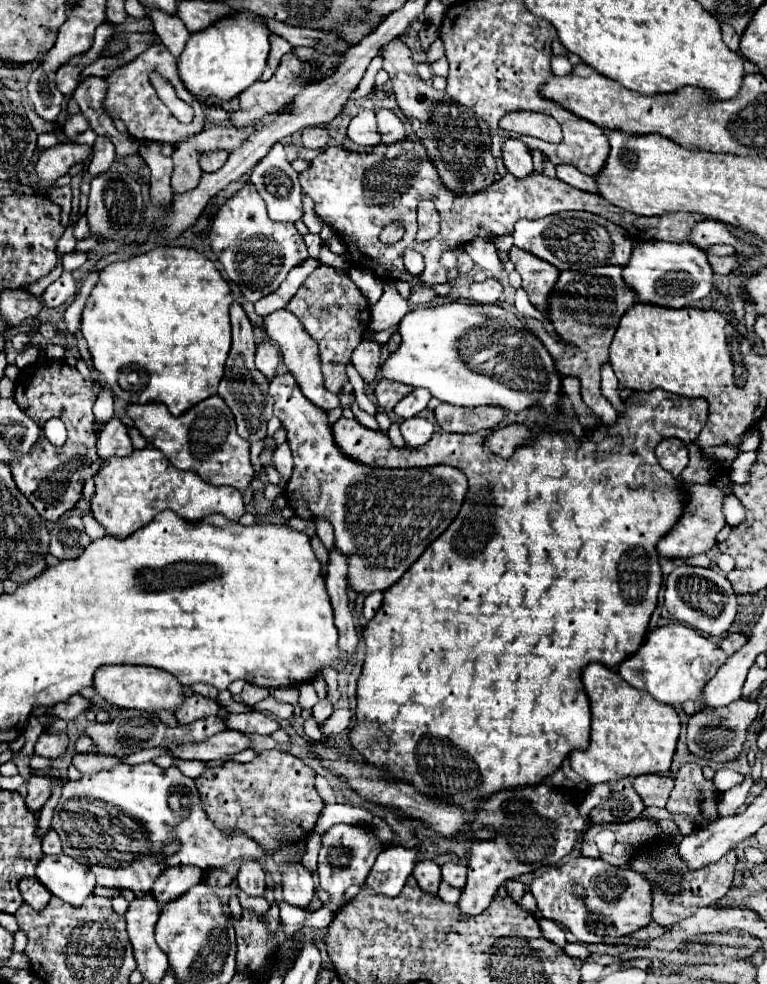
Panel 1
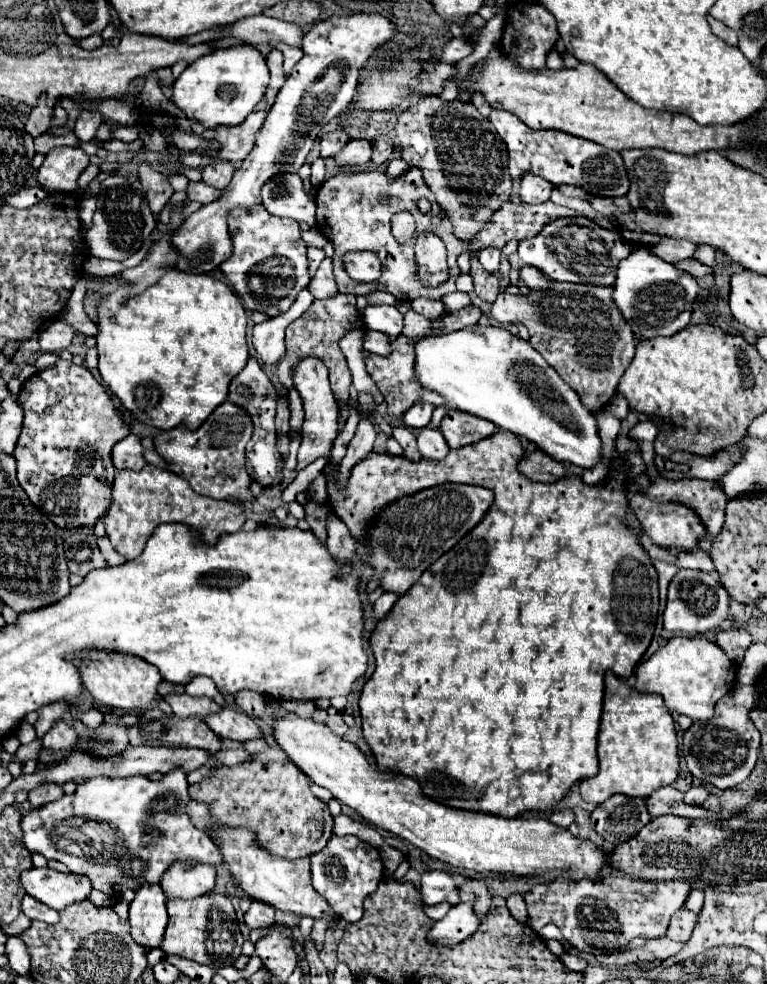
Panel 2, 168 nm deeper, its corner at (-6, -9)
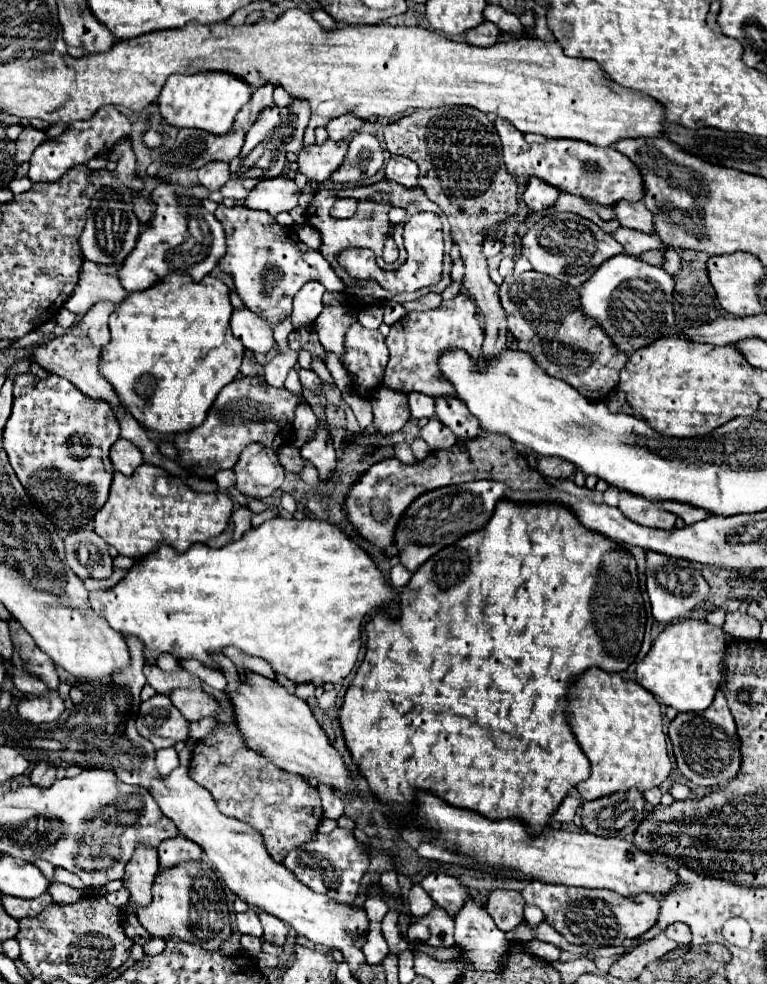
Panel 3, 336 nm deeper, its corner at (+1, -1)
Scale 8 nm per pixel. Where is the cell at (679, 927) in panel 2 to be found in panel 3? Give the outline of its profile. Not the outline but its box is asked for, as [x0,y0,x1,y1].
[664,923,690,945]

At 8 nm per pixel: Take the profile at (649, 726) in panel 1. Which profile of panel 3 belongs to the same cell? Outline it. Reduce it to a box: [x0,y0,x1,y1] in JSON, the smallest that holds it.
[570,667,672,801]

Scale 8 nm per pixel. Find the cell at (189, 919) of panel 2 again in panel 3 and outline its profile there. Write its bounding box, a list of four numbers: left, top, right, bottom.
[138,861,232,951]

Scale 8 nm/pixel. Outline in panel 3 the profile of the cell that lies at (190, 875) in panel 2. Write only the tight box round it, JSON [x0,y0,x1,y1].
[158,837,202,871]

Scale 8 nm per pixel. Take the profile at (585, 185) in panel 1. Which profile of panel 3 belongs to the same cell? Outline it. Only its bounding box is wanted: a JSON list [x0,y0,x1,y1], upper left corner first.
[612,201,654,233]

